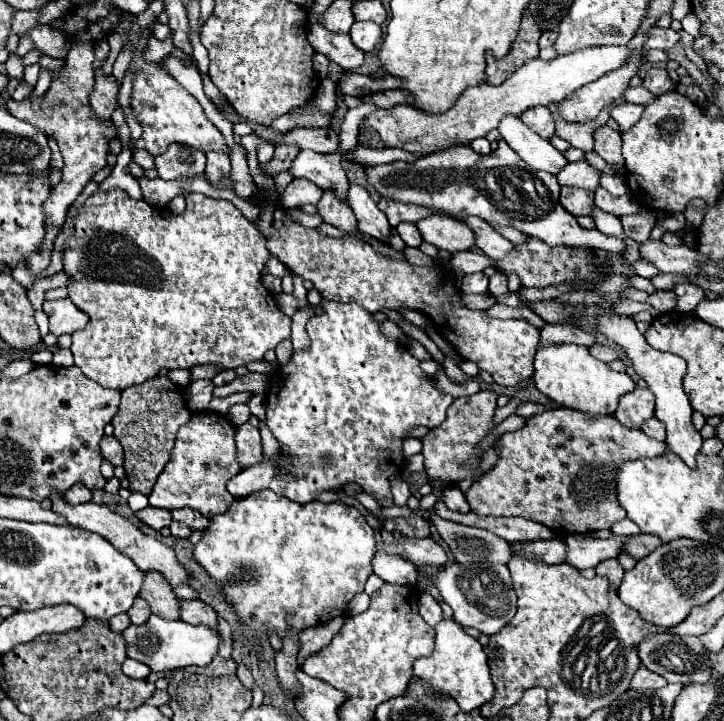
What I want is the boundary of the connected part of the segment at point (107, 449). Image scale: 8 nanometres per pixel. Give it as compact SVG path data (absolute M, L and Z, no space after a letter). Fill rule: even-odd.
M104 438L100 442L102 448L102 456L112 464L112 466L122 466L124 462L124 454L122 454L122 446L116 438Z

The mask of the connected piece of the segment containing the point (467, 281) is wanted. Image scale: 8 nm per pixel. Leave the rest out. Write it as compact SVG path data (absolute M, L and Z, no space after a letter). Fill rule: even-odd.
M482 272L466 274L462 278L462 286L460 288L462 288L464 294L484 294L484 292L488 292L488 278Z

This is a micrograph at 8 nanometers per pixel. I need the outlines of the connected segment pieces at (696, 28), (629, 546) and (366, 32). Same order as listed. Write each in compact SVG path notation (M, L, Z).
M693 12L688 13L682 20L682 30L692 34L694 38L700 36L700 21Z
M636 534L636 536L630 536L626 540L624 550L628 554L632 554L636 560L642 560L650 552L654 552L654 548L658 548L658 546L662 546L662 540L658 536L652 536L652 534Z
M356 22L350 28L350 38L360 50L372 52L382 38L382 28L374 22Z

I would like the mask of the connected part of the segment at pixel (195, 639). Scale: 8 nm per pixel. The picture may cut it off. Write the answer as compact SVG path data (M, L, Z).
M150 616L150 620L142 626L128 626L124 632L126 644L128 644L128 658L138 660L152 668L152 672L166 672L174 668L186 668L186 666L208 666L212 662L212 656L218 652L220 644L220 632L212 630L208 626L192 626L182 620L172 622L158 616Z

